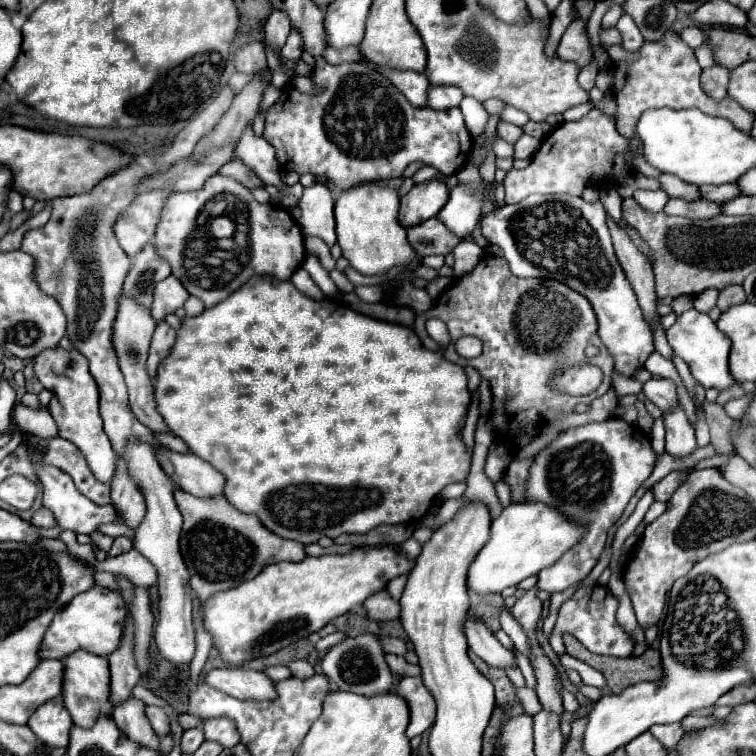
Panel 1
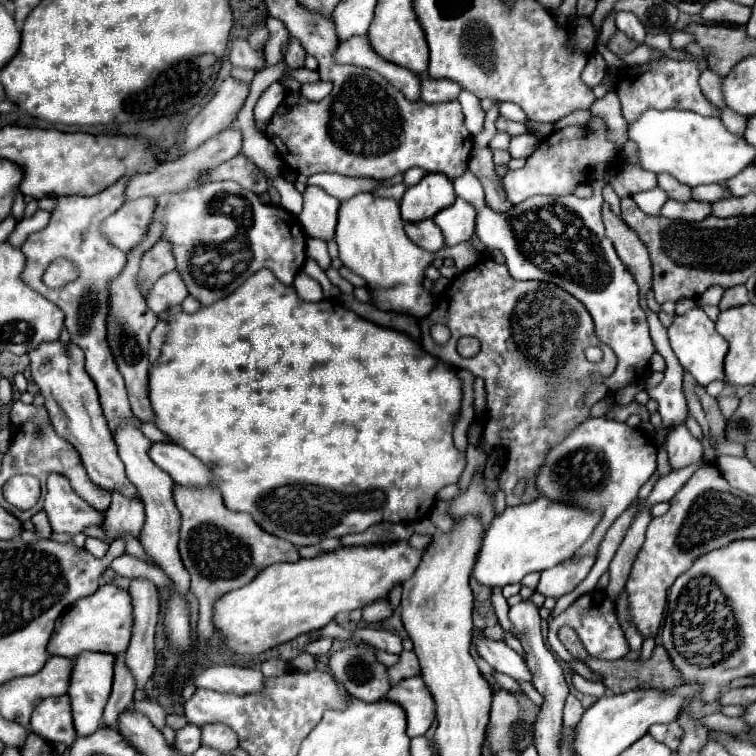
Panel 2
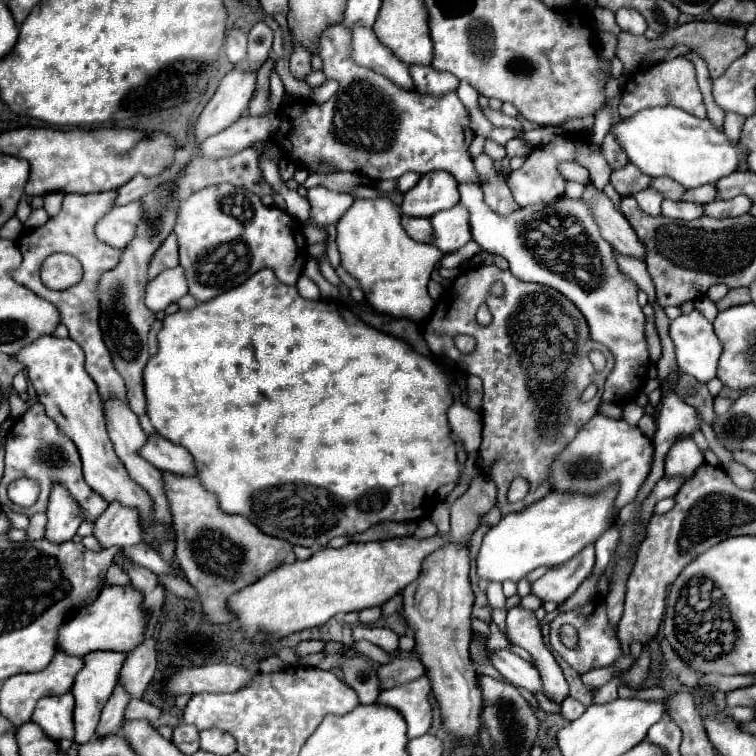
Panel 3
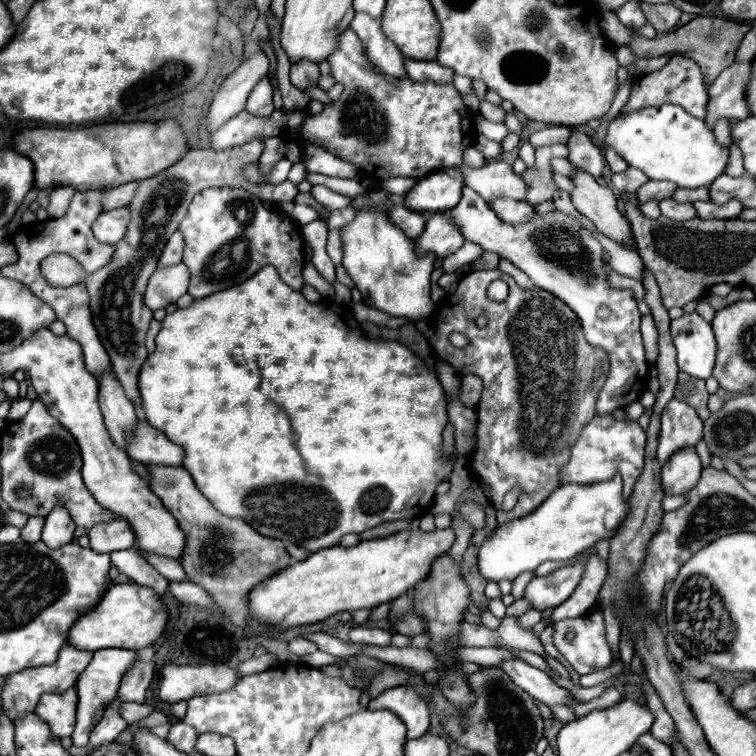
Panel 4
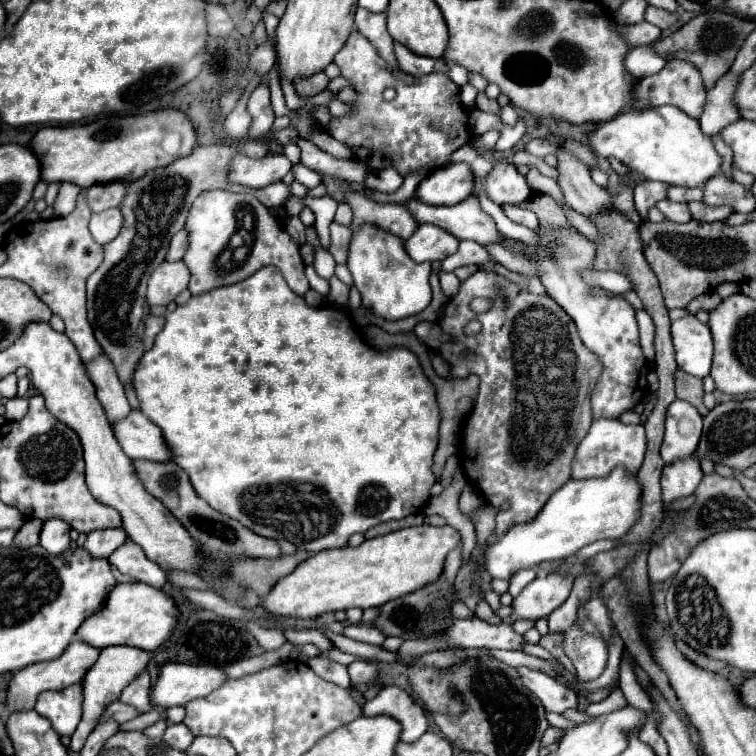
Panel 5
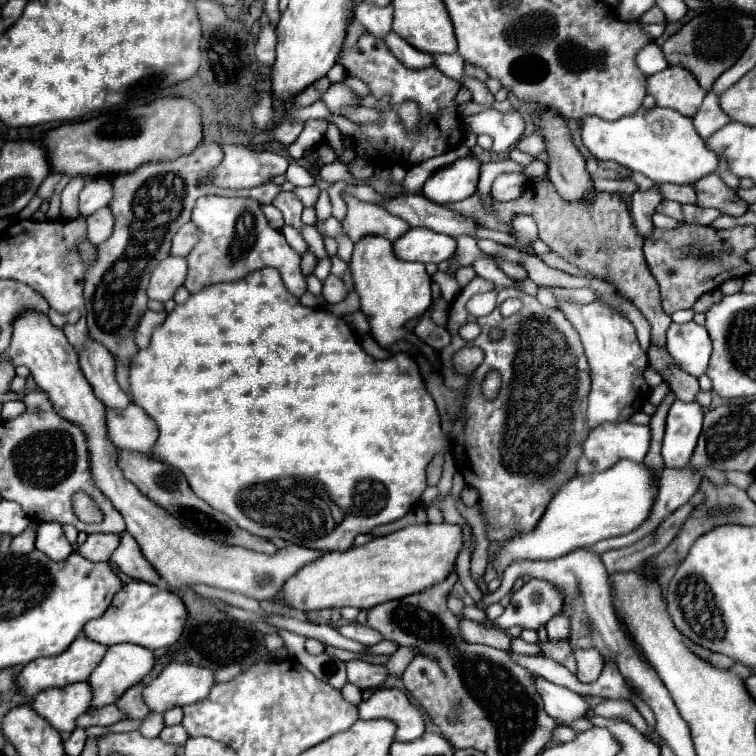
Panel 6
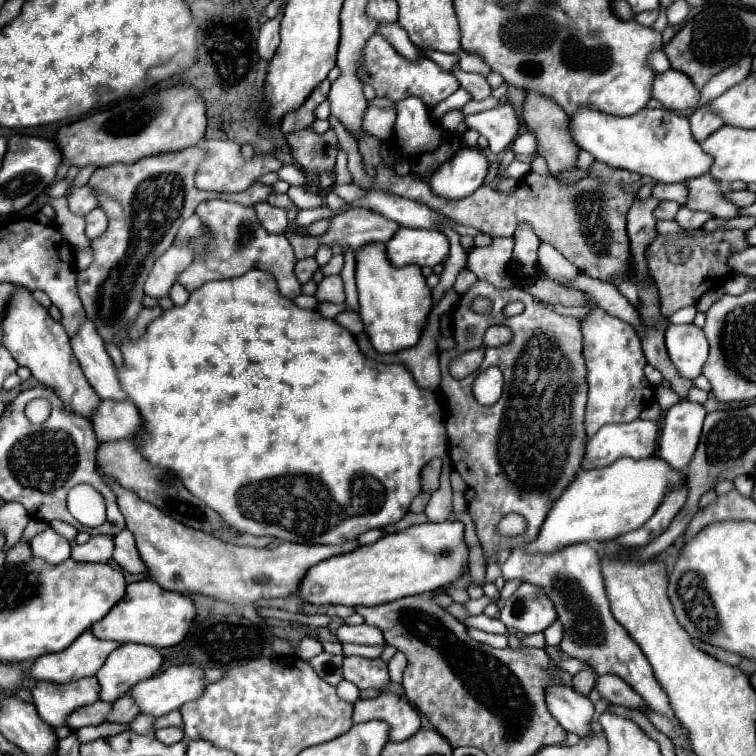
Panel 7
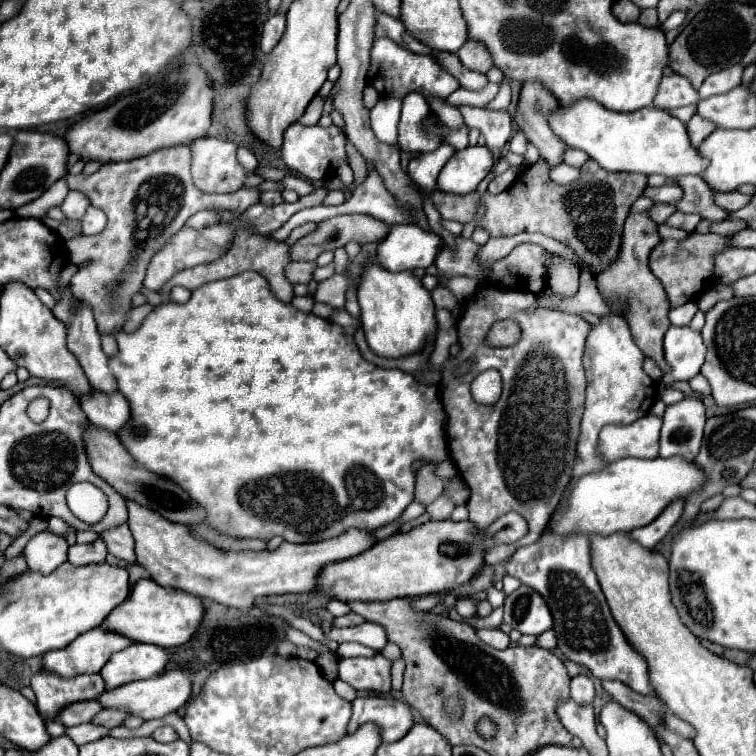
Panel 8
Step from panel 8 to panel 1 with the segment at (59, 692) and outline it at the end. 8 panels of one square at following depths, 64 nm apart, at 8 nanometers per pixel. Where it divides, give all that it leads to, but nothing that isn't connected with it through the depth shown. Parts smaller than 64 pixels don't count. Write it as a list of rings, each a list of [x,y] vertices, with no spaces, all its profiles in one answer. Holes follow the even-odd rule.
[[[52,698],[36,708],[36,712],[28,720],[28,728],[44,740],[46,748],[58,748],[68,744],[68,732],[72,726],[72,718],[64,708],[62,698]]]

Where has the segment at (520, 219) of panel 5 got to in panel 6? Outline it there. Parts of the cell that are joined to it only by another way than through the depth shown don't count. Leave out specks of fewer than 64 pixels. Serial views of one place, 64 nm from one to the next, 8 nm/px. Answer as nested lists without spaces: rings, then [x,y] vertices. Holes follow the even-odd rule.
[[[518,214],[512,218],[512,227],[515,231],[517,242],[522,242],[524,246],[530,246],[530,242],[538,236],[536,222],[532,216]]]

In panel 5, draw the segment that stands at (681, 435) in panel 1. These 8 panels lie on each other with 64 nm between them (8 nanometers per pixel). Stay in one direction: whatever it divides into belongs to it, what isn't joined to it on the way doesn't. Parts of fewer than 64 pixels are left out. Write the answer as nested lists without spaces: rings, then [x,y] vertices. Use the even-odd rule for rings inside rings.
[[[694,454],[688,458],[682,458],[682,460],[674,460],[672,464],[666,464],[664,472],[662,472],[662,482],[660,482],[664,506],[670,500],[694,494],[702,476],[704,474],[700,470],[700,460]]]

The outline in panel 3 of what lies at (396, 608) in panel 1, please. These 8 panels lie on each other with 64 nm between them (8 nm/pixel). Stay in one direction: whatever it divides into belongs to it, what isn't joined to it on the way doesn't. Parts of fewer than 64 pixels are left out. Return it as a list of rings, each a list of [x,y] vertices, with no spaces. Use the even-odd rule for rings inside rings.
[[[372,606],[372,608],[366,608],[360,612],[360,622],[362,624],[374,624],[382,618],[382,608],[380,606]]]

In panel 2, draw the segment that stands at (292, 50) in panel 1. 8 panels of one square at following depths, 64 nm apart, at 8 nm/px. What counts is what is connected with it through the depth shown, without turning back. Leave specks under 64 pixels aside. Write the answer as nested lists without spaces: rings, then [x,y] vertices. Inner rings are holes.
[[[290,38],[288,48],[286,48],[286,56],[284,56],[286,64],[290,68],[302,68],[304,66],[304,56],[306,56],[306,52],[304,52],[300,40],[298,38]]]

